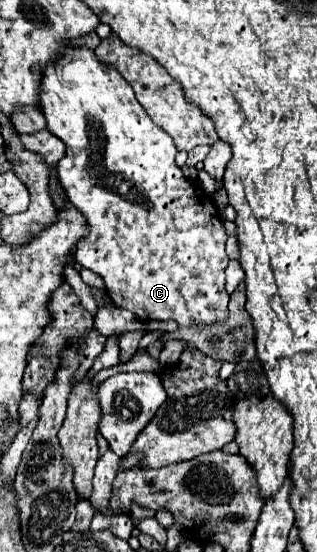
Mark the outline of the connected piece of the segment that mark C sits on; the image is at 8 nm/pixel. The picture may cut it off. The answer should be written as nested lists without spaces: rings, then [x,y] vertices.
[[[68,46],[64,52],[64,58],[58,58],[54,64],[46,66],[44,70],[44,78],[42,78],[42,94],[40,94],[40,108],[48,120],[48,130],[60,138],[66,144],[66,156],[56,164],[58,168],[58,180],[68,196],[68,200],[80,210],[80,214],[86,220],[86,230],[88,234],[80,238],[74,258],[82,268],[92,270],[94,274],[98,274],[104,284],[106,284],[106,292],[110,296],[110,300],[124,310],[130,310],[134,316],[138,316],[144,322],[152,322],[152,320],[176,320],[180,328],[206,328],[212,324],[220,324],[224,320],[228,320],[230,312],[228,312],[228,292],[224,288],[224,270],[228,264],[228,256],[224,252],[224,244],[226,244],[226,232],[222,228],[222,220],[218,220],[218,208],[214,206],[212,198],[198,186],[194,186],[190,180],[184,178],[182,170],[174,164],[174,156],[176,156],[176,146],[172,142],[172,138],[158,128],[150,116],[144,112],[142,104],[136,100],[134,90],[130,88],[130,84],[112,68],[106,66],[102,62],[98,62],[98,58],[94,56],[94,50],[90,48],[74,48]]]

